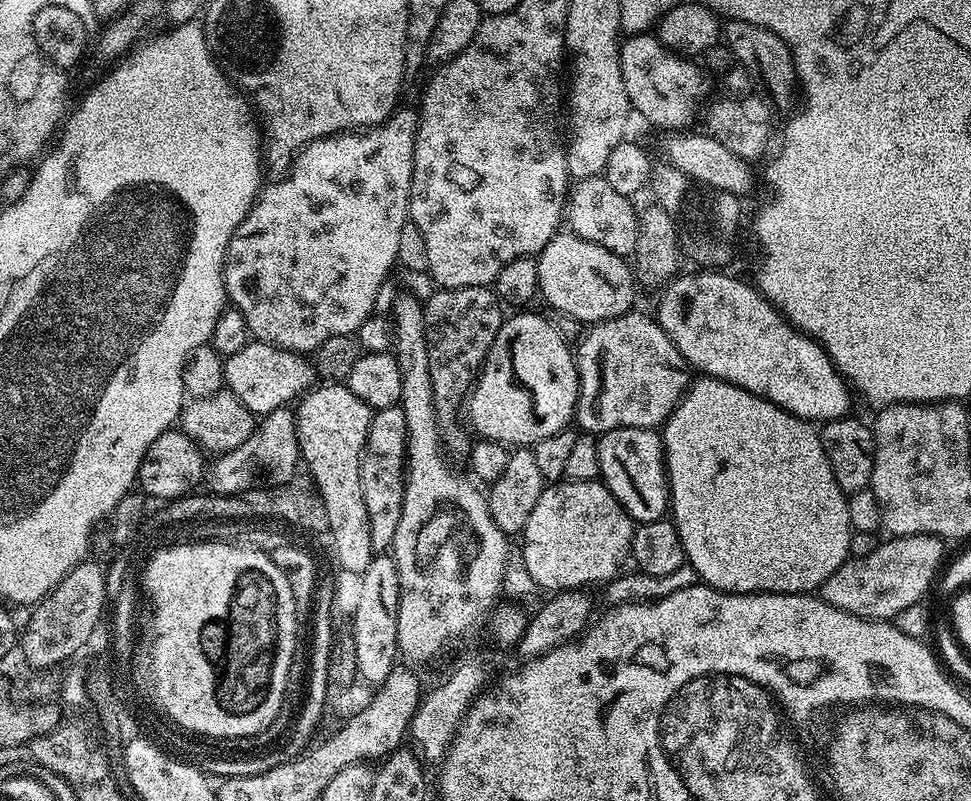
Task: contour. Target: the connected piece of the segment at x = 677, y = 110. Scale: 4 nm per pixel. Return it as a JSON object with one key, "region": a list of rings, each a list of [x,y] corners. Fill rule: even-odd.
{"region":[[[652,34],[628,36],[621,43],[620,65],[628,103],[635,111],[637,108],[656,130],[688,130],[695,125],[692,124],[695,120],[697,123],[702,105],[709,99],[709,77],[692,64],[695,63],[691,59],[672,52]]]}

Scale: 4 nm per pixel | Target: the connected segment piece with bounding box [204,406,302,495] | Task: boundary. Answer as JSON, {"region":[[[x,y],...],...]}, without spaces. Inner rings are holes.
{"region":[[[288,406],[270,410],[270,414],[259,417],[250,438],[234,450],[221,453],[215,460],[205,471],[204,484],[209,493],[236,495],[247,492],[255,485],[257,474],[262,472],[272,479],[273,485],[293,479],[297,475],[296,467],[299,469],[302,464],[295,411]]]}

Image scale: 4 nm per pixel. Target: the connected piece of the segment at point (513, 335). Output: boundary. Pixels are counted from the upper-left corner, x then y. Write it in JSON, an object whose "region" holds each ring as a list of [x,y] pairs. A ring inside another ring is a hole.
{"region":[[[520,310],[517,316],[510,315],[503,321],[493,344],[489,348],[488,356],[481,365],[480,371],[471,386],[471,391],[466,397],[466,420],[470,425],[471,431],[477,437],[485,440],[496,440],[505,446],[531,446],[542,442],[542,438],[550,438],[550,434],[558,434],[565,431],[573,423],[576,414],[576,399],[578,398],[578,370],[576,369],[576,358],[569,341],[565,340],[564,335],[553,326],[551,319],[547,315],[535,316],[532,310]]]}

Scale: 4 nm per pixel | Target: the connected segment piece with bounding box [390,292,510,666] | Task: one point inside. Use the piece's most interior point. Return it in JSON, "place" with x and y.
{"place":[451,557]}

